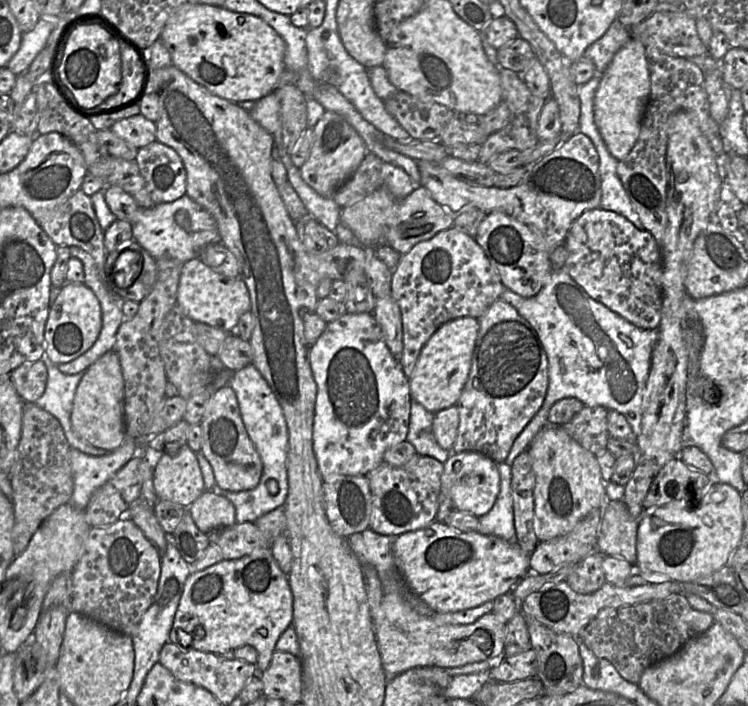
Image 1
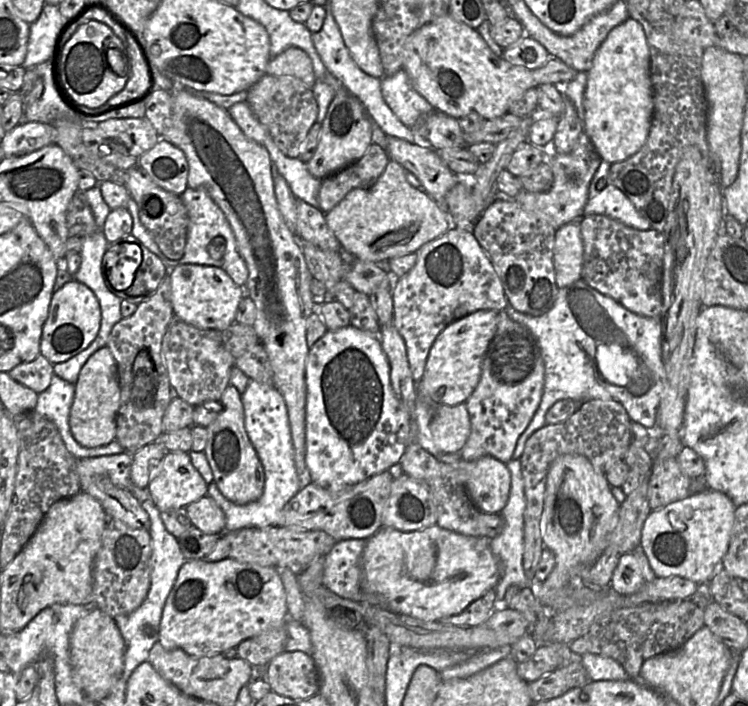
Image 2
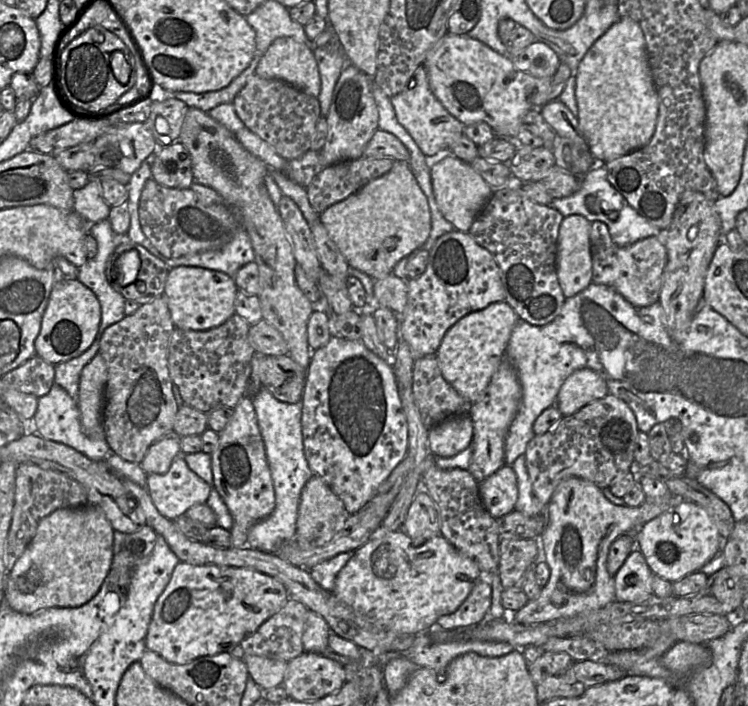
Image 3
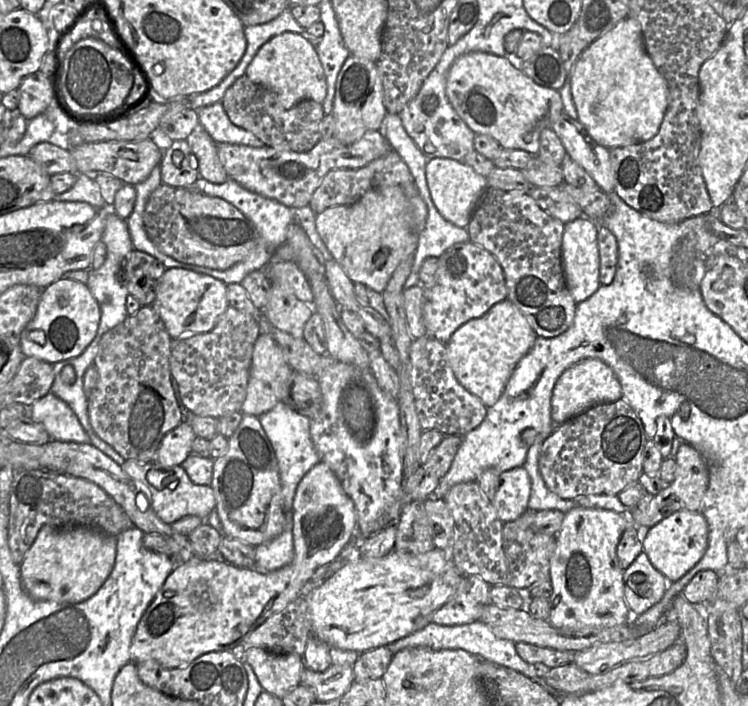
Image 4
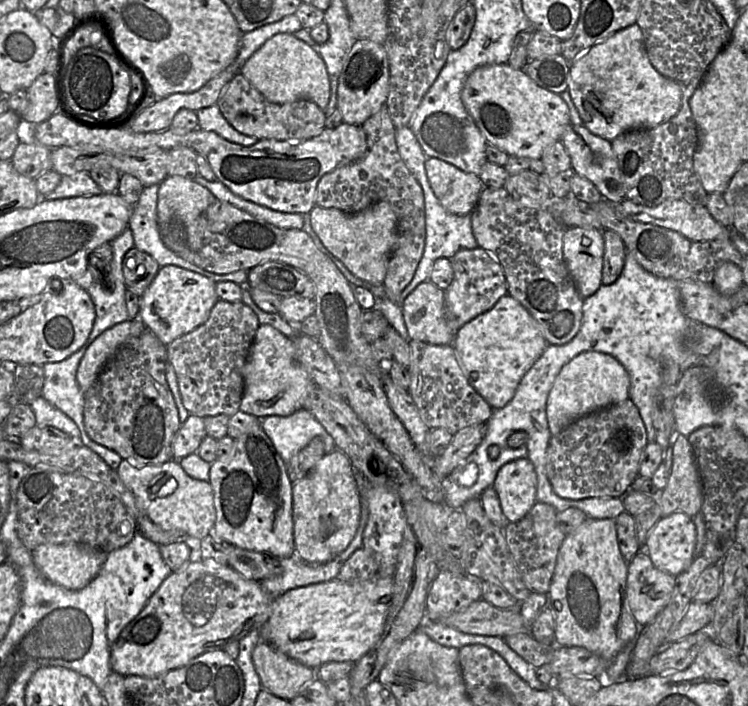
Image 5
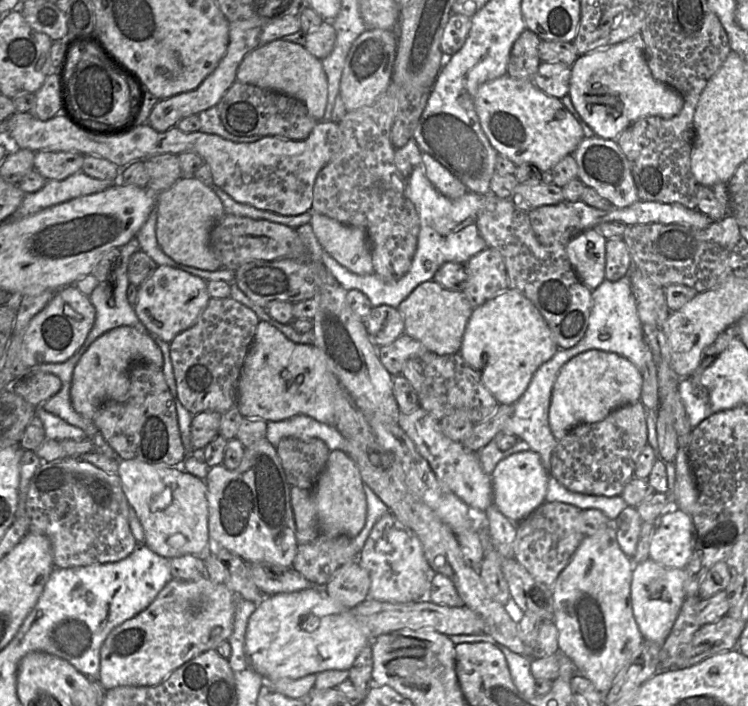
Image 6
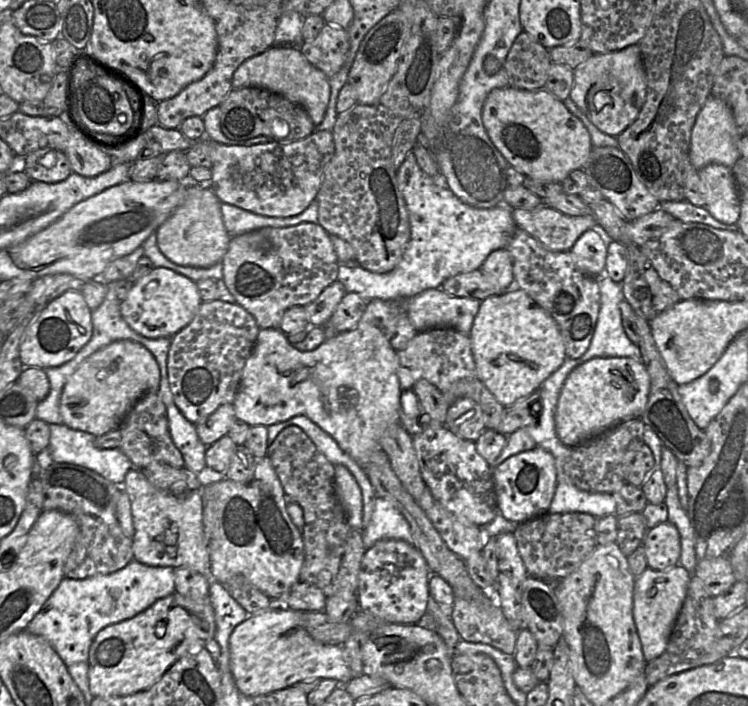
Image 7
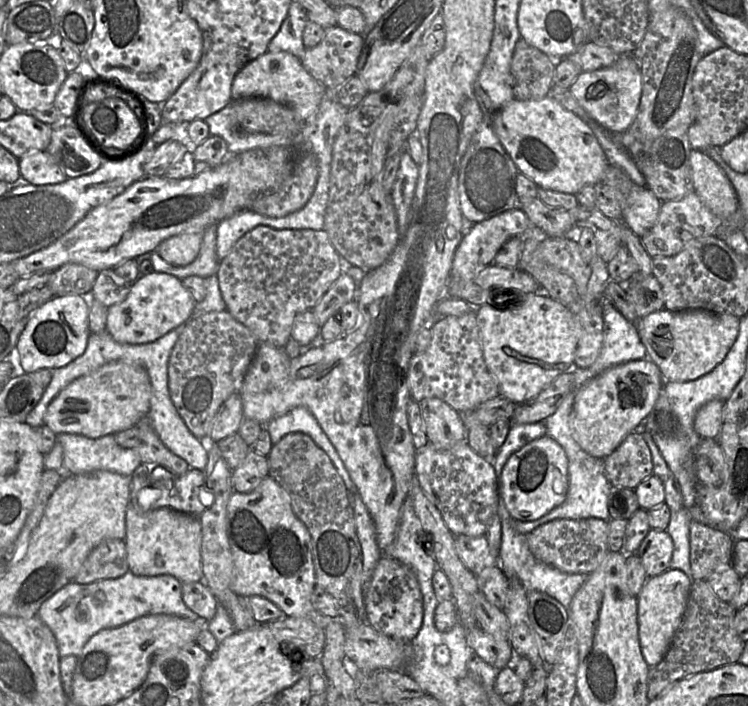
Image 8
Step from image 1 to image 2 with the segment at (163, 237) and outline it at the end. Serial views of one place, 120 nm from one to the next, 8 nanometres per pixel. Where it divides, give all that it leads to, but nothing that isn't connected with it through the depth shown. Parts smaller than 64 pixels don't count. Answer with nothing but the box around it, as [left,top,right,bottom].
[126,187,242,269]

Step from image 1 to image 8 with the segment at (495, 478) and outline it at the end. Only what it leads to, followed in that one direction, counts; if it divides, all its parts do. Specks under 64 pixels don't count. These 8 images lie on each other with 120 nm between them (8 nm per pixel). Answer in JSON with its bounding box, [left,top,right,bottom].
[500,435,569,520]

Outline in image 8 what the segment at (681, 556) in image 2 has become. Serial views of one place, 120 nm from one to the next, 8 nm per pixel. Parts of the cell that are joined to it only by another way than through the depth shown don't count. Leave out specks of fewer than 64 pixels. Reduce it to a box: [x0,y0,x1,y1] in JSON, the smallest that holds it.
[636,529,673,577]

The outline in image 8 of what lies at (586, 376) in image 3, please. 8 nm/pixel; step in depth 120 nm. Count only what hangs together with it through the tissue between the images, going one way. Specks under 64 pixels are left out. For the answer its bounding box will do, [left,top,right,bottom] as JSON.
[572,358,664,456]

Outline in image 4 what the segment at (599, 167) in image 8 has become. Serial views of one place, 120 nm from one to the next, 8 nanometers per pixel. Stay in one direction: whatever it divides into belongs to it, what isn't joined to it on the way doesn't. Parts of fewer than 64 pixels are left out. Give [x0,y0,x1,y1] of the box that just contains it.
[446,51,564,155]

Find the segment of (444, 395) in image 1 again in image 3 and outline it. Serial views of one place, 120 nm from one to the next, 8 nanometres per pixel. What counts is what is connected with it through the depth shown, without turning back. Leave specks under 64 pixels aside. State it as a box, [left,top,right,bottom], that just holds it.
[436,302,519,401]

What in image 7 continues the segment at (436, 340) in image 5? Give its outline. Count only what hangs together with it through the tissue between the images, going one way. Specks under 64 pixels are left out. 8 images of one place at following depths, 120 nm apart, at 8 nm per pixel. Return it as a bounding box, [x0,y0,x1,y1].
[406,288,480,335]

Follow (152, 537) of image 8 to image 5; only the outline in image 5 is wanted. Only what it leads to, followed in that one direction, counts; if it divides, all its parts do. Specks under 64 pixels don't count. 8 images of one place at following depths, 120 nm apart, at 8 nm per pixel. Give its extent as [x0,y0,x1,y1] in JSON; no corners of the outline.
[117,459,216,540]

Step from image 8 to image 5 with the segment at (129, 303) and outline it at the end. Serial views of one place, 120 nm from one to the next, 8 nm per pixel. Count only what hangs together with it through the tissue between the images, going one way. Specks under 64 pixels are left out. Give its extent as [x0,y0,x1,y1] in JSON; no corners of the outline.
[138,265,219,346]

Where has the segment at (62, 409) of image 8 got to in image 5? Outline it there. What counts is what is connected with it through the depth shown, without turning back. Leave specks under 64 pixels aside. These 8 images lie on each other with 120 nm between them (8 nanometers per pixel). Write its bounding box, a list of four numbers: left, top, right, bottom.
[76,319,146,393]

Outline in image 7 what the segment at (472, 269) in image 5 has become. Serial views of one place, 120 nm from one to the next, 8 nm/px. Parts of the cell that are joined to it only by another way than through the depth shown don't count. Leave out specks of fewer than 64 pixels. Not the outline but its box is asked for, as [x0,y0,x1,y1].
[480,248,515,294]

